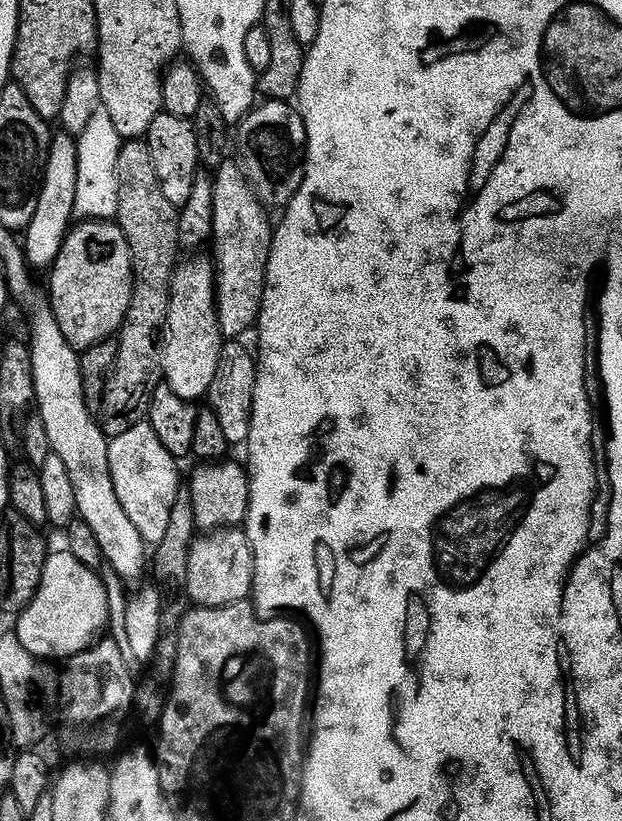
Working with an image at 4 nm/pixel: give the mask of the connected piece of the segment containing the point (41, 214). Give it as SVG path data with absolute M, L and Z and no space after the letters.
M63 130L51 133L48 141L48 157L42 174L42 186L38 190L38 206L34 218L22 232L24 259L33 269L47 269L64 241L74 220L74 190L78 186L78 154L76 140Z

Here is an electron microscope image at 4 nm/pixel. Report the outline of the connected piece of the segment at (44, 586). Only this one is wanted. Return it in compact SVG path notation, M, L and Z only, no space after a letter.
M70 550L47 555L34 598L15 619L16 637L43 660L66 660L95 641L108 616L108 596L101 580Z

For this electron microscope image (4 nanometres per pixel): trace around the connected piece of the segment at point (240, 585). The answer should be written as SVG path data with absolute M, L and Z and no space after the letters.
M243 527L217 528L193 539L186 562L186 590L189 601L201 608L233 604L252 590L252 551Z

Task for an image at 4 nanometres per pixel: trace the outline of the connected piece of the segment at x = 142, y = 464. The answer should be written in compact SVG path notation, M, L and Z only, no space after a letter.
M146 422L132 423L121 427L118 434L109 439L108 461L110 478L114 482L114 494L126 510L126 518L134 522L134 530L144 539L145 545L155 546L162 539L170 519L170 506L174 504L176 491L182 486L182 476L176 469L177 457L170 454L158 442L158 434Z

